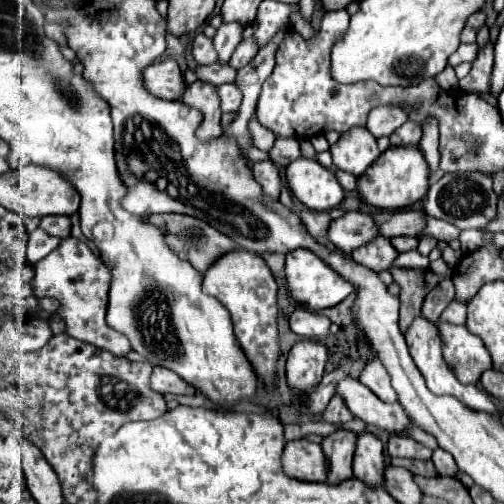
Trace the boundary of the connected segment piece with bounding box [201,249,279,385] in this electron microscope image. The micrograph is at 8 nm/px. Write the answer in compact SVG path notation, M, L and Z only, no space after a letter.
M233 251L231 255L225 255L215 263L215 267L209 267L203 273L203 291L207 295L217 297L227 311L231 313L235 335L247 355L247 359L253 363L255 373L267 383L273 383L275 377L275 361L279 355L279 339L277 339L277 283L263 261L261 255L253 251Z

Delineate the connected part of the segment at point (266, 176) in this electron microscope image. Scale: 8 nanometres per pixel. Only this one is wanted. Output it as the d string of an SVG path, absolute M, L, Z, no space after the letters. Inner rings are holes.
M265 159L265 161L255 161L251 165L255 179L263 185L263 191L273 197L279 199L279 191L281 191L281 179L279 179L279 169L273 161Z

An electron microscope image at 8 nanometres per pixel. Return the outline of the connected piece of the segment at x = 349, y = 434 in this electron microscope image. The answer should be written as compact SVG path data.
M339 429L333 435L323 439L323 443L321 443L323 455L329 463L327 483L337 485L337 483L353 477L351 461L353 461L353 451L355 451L355 439L357 439L357 435L353 431L343 431L343 429Z

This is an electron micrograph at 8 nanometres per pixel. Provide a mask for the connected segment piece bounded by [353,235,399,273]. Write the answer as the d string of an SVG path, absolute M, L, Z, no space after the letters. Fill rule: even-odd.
M375 237L371 243L359 247L353 251L353 259L365 267L369 267L371 271L379 273L383 269L389 269L393 265L395 255L399 255L393 245L389 243L387 237Z

